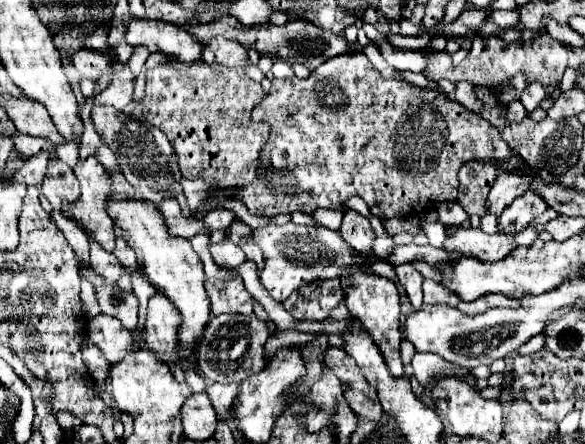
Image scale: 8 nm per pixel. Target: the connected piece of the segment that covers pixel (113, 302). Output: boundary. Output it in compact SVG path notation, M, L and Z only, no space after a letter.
M89 266L79 268L81 278L87 278L97 292L97 300L101 304L103 314L117 316L125 328L133 330L137 324L137 312L139 312L139 300L133 292L121 290L117 284L109 284L107 280L93 272Z

